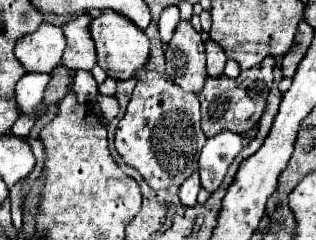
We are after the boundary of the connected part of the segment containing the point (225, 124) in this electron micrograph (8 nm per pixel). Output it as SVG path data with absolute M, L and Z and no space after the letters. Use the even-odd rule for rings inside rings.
M265 57L265 61L261 61L261 65L243 71L237 79L229 79L229 77L217 77L217 79L207 79L205 81L205 89L199 93L199 101L201 101L201 129L205 131L207 137L215 137L217 133L223 131L233 131L233 133L245 133L251 127L257 125L257 121L263 115L263 109L267 105L267 95L271 91L273 85L273 69L277 65L275 57ZM249 101L249 109L253 107L251 113L239 113L239 107L245 107L243 103Z

